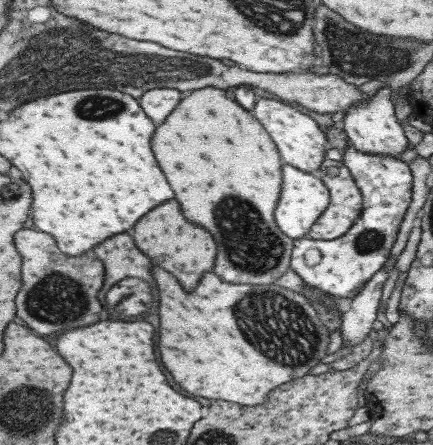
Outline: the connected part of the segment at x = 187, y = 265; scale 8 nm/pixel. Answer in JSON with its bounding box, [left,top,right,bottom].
[131,199,217,291]

